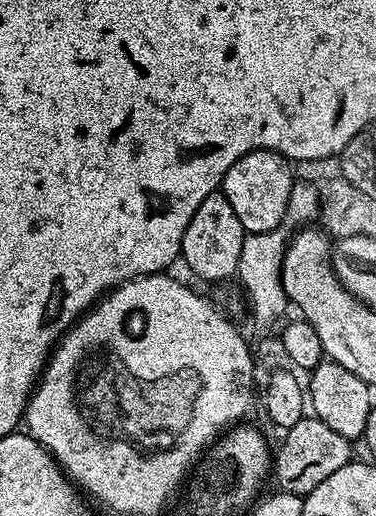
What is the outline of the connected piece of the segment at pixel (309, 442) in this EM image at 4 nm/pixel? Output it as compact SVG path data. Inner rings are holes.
M304 416L296 424L292 424L285 431L286 434L279 444L278 450L272 454L272 482L278 490L289 494L308 495L316 484L324 484L332 472L344 468L352 461L350 454L351 439L340 436L340 432L332 432L328 424L324 424L319 418Z

